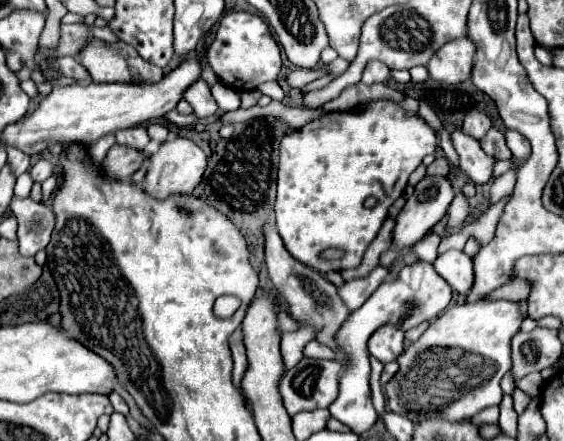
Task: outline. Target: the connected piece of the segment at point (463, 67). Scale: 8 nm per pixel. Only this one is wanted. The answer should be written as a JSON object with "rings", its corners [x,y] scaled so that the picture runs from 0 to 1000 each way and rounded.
{"rings":[[[809,88],[791,98],[784,111],[770,120],[770,129],[759,143],[762,179],[809,193],[833,175],[837,134],[840,134],[840,98],[833,88]]]}

